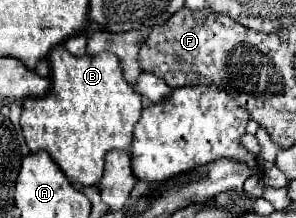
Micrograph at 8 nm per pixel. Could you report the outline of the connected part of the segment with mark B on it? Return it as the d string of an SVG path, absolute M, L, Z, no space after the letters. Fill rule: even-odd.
M59 44L49 52L49 66L51 66L49 92L41 98L29 96L23 100L21 130L25 142L31 152L47 150L69 180L79 182L83 186L97 186L99 178L103 176L105 154L111 148L121 148L121 150L131 148L133 126L139 120L143 110L141 96L123 78L123 68L119 64L119 58L109 52L101 52L97 56L89 56L89 54L73 56L63 44Z

